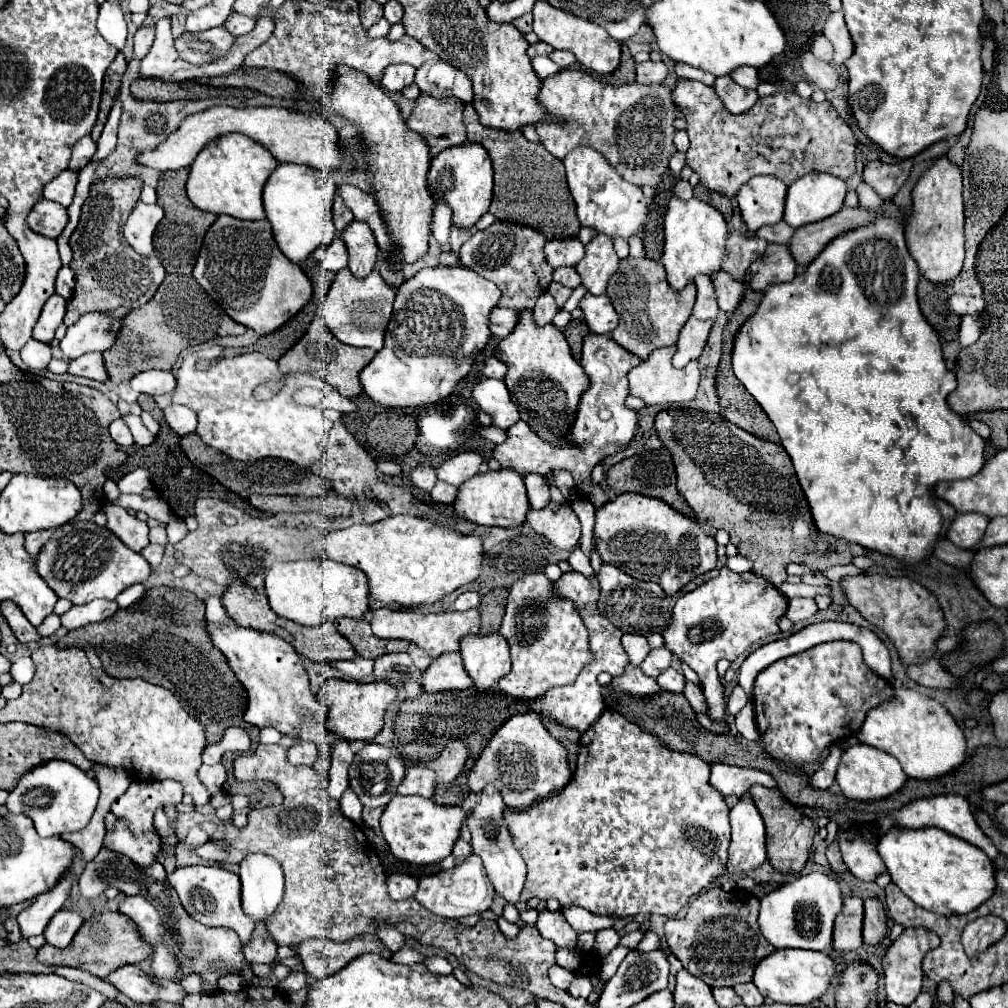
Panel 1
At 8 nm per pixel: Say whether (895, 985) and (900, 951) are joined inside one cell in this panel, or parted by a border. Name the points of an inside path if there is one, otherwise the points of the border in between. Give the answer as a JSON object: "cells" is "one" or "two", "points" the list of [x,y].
{"cells":"one","points":[[895,967]]}

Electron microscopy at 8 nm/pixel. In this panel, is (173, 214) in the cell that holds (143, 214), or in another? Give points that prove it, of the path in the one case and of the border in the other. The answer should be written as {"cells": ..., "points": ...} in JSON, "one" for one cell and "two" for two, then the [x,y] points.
{"cells":"two","points":[[155,258],[154,233],[160,221],[164,218],[164,210],[160,207],[160,204],[157,204]]}

